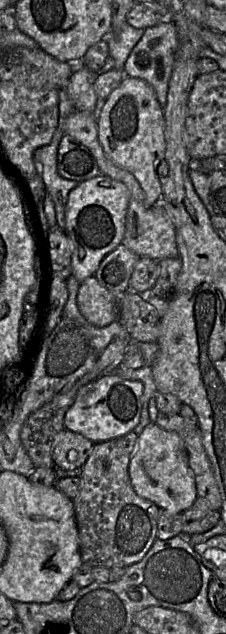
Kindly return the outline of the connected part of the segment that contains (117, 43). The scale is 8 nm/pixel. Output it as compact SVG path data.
M124 23L121 32L116 34L110 29L102 39L109 46L109 56L97 74L103 74L111 69L124 70L124 65L131 51L144 35L145 29L135 28Z

